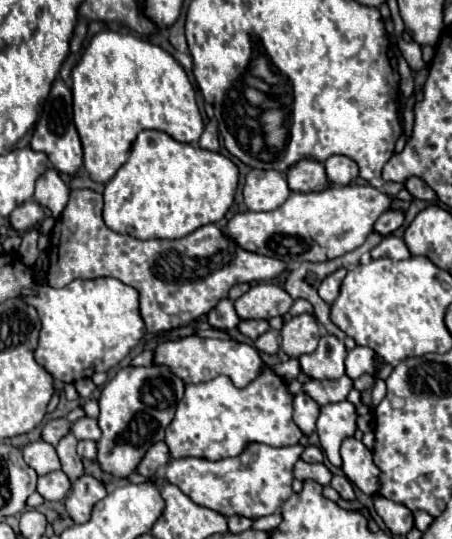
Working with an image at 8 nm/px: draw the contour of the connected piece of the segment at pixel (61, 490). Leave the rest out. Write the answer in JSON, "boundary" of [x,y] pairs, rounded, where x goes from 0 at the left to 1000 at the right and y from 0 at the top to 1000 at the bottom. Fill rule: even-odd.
{"boundary":[[[139,872],[100,879],[82,891],[82,913],[100,928],[139,928],[153,909],[157,909],[157,891],[148,887],[148,879]]]}

